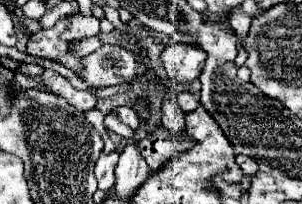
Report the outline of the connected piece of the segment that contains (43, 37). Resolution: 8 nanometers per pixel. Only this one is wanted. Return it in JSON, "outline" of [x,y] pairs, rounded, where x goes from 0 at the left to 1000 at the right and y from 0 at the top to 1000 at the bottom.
{"outline":[[[202,78],[175,137],[162,137],[156,157],[123,157],[96,186],[89,265],[195,294],[228,343],[268,353],[275,343],[275,284],[248,284],[235,235],[228,235],[228,216],[242,216],[242,196],[209,186],[209,157],[228,137],[235,137],[235,78]]]}

